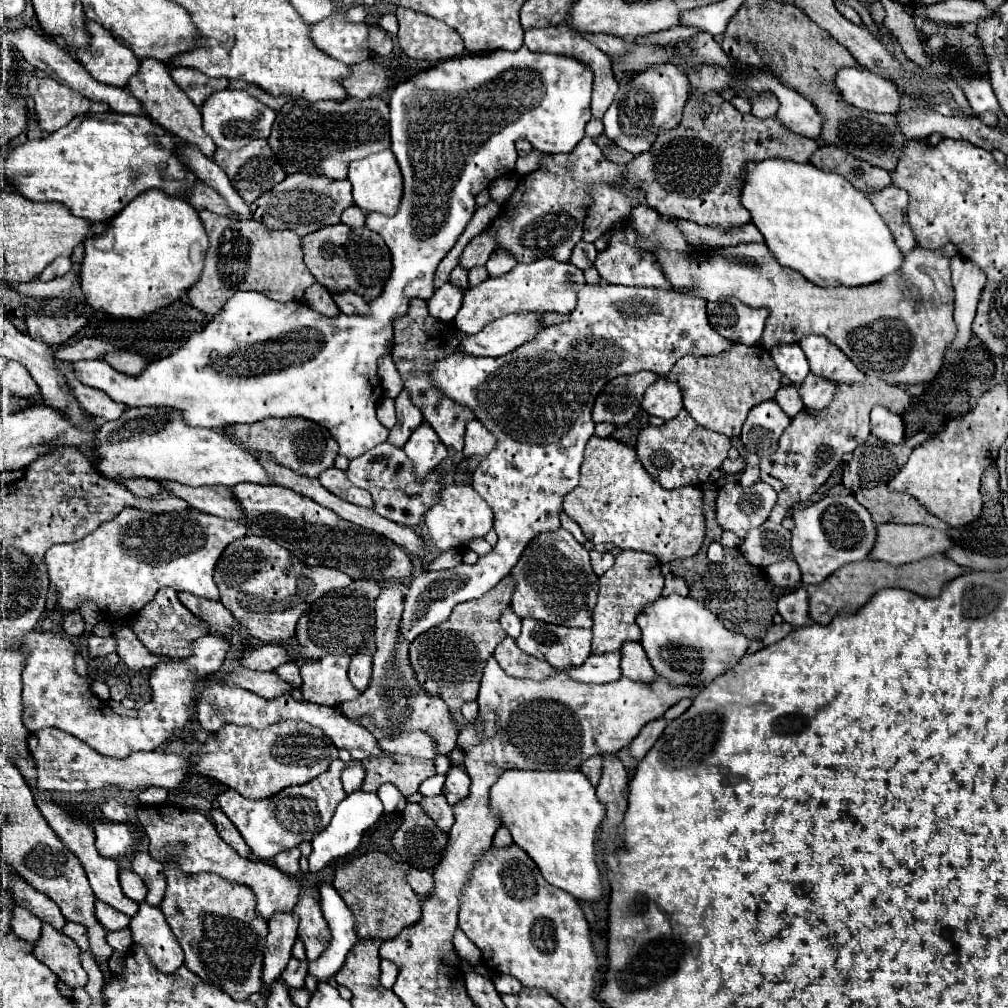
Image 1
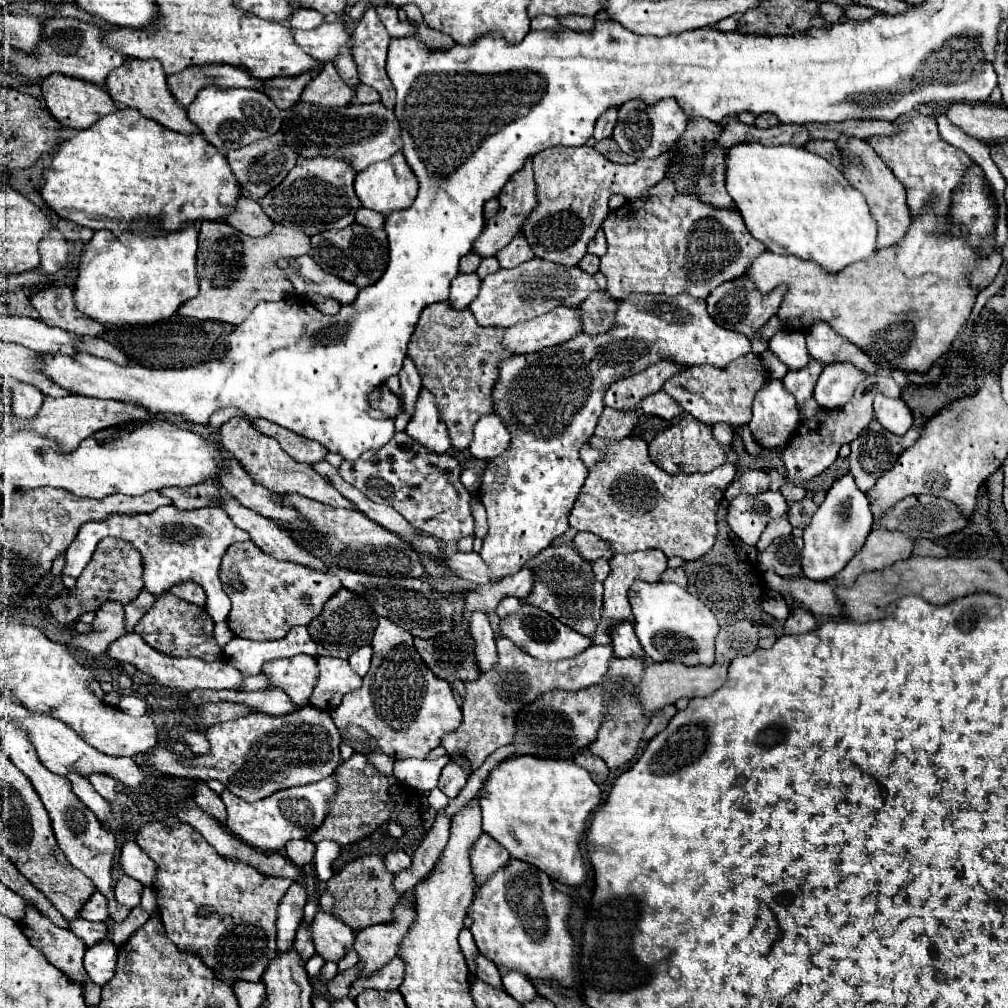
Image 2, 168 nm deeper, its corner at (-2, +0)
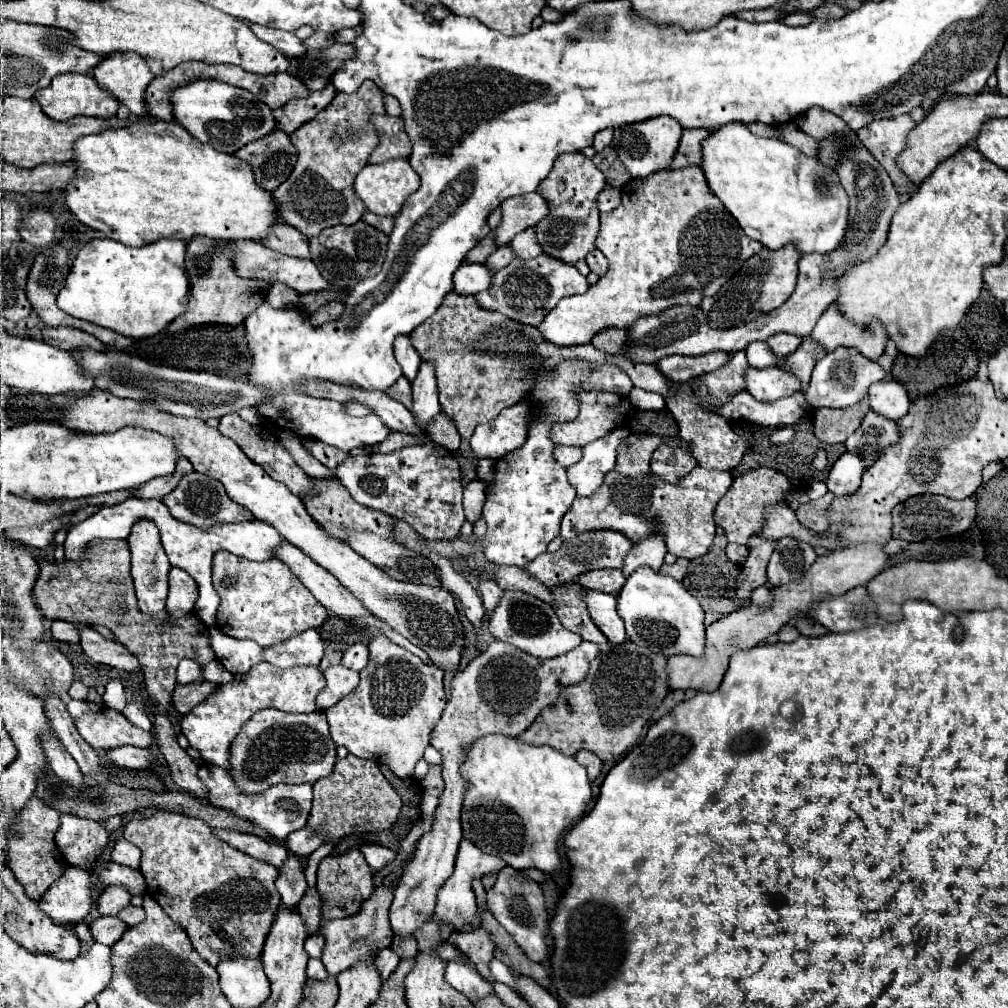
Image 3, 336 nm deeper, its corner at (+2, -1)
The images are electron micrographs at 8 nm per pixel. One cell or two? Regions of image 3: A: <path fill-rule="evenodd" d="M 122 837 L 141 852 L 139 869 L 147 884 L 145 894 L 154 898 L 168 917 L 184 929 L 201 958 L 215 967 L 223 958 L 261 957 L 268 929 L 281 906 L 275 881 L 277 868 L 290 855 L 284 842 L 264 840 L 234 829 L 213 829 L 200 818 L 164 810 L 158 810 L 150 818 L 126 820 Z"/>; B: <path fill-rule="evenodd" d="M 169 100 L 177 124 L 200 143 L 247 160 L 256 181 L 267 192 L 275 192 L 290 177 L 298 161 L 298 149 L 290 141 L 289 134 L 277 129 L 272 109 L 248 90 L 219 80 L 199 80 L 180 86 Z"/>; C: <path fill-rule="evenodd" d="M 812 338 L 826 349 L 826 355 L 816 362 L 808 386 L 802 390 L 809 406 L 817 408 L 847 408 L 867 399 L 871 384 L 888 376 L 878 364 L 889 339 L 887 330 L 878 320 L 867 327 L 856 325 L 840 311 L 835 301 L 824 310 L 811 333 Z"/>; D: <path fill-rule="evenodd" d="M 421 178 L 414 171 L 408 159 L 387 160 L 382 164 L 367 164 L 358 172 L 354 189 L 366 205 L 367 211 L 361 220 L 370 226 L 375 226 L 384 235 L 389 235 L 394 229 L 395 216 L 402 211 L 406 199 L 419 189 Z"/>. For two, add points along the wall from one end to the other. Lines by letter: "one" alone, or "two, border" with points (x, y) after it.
A: two, border (213, 829), (212, 831), (222, 840), (257, 859), (271, 863), (276, 869)
B: two, border (276, 129), (274, 128), (266, 135), (254, 141), (249, 141), (235, 154)
C: two, border (826, 352), (844, 345), (858, 349), (864, 355), (876, 361)
D: two, border (366, 211), (380, 215), (394, 217)

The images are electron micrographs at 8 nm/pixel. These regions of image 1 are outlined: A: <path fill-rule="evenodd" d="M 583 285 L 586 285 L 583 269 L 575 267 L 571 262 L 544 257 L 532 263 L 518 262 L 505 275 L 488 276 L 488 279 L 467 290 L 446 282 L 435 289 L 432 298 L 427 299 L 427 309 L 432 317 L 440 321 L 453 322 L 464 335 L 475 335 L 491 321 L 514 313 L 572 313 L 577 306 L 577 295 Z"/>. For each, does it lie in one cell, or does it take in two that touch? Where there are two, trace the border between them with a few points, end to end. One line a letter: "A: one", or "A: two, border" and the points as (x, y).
A: two, border (465, 290), (461, 305), (452, 319), (453, 321)

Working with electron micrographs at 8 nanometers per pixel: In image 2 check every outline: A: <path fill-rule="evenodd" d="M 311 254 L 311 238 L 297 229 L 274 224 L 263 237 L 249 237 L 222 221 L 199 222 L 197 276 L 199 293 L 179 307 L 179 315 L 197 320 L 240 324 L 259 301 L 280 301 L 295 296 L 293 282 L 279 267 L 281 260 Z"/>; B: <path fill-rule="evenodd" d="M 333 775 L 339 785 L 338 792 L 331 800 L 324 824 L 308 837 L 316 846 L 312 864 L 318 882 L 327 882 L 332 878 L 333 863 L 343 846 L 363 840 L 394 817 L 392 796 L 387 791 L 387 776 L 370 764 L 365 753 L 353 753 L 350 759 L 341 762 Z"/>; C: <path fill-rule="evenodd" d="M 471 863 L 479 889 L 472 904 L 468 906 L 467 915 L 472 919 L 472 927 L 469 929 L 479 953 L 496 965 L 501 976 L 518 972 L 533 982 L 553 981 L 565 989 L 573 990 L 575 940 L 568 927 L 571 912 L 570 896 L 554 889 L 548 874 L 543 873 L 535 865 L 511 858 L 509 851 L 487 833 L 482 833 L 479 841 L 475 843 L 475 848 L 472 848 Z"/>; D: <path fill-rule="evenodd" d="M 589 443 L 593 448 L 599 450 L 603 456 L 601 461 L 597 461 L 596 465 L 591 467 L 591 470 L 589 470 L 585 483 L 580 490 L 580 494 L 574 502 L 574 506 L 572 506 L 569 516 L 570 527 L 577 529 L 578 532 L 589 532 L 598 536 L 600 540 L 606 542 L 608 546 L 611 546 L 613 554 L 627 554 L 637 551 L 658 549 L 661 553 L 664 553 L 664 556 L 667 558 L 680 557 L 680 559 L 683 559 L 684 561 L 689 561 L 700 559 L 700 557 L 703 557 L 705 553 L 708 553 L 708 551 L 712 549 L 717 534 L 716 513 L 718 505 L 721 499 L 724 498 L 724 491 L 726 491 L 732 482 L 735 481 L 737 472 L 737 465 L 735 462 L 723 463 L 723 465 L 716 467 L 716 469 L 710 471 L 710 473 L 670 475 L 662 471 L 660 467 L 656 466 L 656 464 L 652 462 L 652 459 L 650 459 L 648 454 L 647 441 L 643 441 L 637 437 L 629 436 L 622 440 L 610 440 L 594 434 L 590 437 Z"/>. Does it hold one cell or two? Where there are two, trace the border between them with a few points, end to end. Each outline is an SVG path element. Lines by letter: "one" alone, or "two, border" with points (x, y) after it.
A: one
B: two, border (315, 844), (320, 840), (332, 839), (339, 841), (343, 845)
C: two, border (510, 857), (503, 866), (497, 868), (479, 886)
D: one

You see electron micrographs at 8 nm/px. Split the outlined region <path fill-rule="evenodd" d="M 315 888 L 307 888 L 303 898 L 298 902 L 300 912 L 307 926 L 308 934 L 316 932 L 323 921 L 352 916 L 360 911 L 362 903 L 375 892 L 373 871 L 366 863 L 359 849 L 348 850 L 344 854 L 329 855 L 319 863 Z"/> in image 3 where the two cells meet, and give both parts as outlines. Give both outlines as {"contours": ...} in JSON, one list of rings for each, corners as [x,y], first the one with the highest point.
{"contours":[[[[359,849],[344,854],[329,855],[319,863],[316,888],[322,897],[321,917],[323,921],[352,916],[360,911],[362,903],[375,892],[373,871]]],[[[316,887],[307,888],[303,898],[298,902],[297,910],[304,919],[304,923],[306,923],[309,935],[316,932],[316,929],[323,923],[321,909],[322,897],[318,889]]]]}

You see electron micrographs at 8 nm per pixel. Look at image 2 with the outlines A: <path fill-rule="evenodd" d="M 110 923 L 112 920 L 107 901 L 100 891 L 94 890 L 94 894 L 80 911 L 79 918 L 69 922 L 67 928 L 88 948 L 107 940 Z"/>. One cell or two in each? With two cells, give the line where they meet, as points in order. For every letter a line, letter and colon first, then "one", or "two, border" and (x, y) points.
A: two, border (79, 918), (104, 922), (109, 925)

